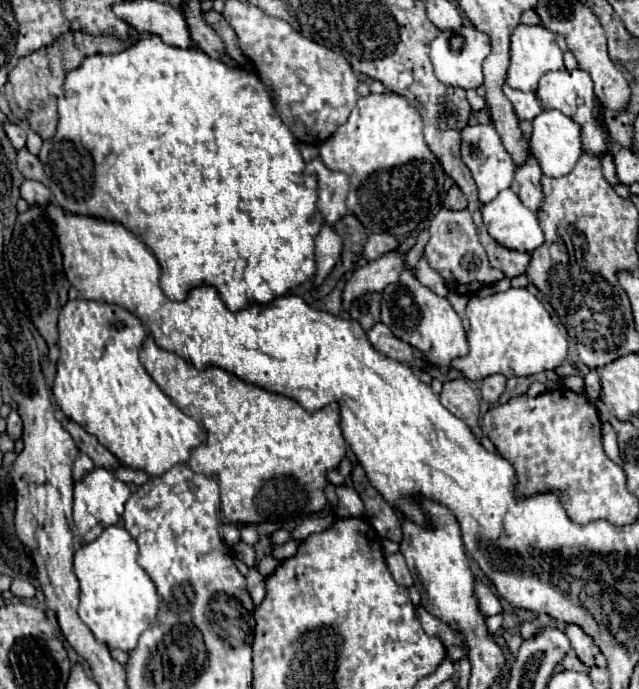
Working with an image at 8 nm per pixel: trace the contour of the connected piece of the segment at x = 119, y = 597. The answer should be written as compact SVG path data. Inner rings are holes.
M120 525L106 527L96 541L84 543L82 547L76 549L72 571L80 581L80 607L78 607L80 619L90 627L98 641L106 643L108 649L120 649L128 653L134 651L140 635L156 625L160 597L148 573L136 563L136 543L130 539L130 533Z

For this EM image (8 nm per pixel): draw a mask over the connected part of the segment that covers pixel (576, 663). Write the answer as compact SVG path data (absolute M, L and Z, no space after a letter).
M570 651L570 653L564 657L562 665L564 665L564 669L572 669L572 671L582 671L582 673L588 673L588 671L590 671L590 669L576 657L574 651Z

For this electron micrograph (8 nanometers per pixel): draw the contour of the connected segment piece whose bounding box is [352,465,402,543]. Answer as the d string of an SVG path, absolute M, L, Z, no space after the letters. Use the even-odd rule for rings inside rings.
M356 465L352 469L352 481L354 481L356 493L360 495L364 507L366 507L366 515L368 515L370 523L374 525L374 529L378 531L378 535L398 543L402 539L402 531L400 531L400 521L398 521L396 509L370 485L370 481L360 465Z

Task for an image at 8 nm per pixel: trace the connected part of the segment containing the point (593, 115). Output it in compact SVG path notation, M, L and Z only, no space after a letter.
M574 69L574 71L552 71L552 73L546 73L540 79L536 95L538 95L538 99L542 99L544 109L558 109L566 117L570 117L574 123L580 125L580 139L582 139L582 151L584 153L590 153L590 155L602 159L602 155L614 151L614 141L606 133L606 125L598 117L600 103L598 103L596 95L594 95L594 83L592 83L592 79L590 79L590 75L586 71Z

